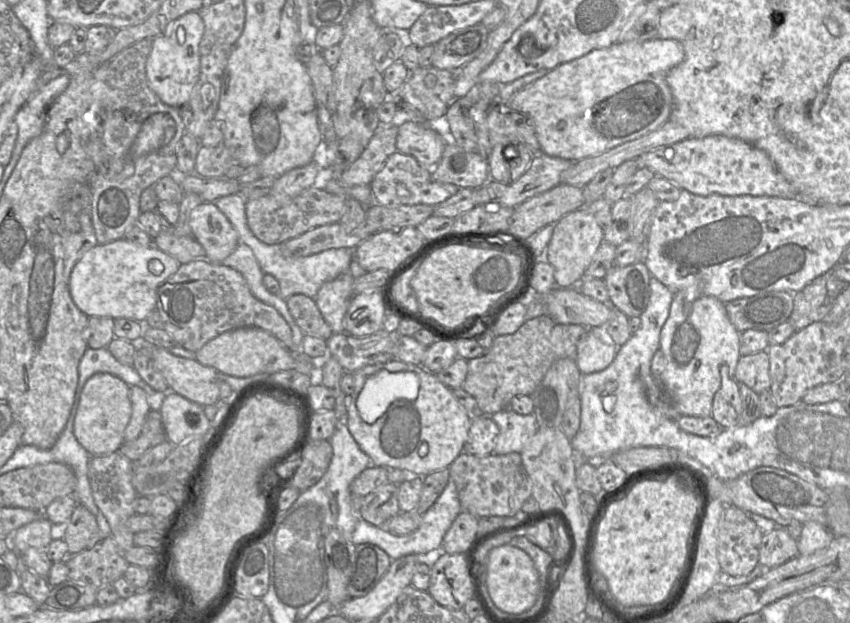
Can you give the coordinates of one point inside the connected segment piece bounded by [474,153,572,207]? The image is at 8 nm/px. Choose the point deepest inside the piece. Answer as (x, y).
(544, 172)

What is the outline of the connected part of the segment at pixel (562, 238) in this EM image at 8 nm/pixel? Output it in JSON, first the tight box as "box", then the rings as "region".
{"box":[547,208,603,288],"region":[[[584,208],[569,212],[560,218],[547,248],[548,262],[554,269],[555,285],[562,288],[577,285],[583,279],[586,269],[603,241],[603,227]]]}

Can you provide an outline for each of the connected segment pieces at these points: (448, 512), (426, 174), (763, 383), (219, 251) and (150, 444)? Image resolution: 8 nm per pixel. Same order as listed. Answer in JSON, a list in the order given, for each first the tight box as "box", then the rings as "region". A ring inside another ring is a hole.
[{"box":[351,478,462,560],"region":[[[450,478],[437,500],[422,514],[421,523],[414,532],[405,535],[396,535],[389,532],[385,527],[375,526],[362,517],[358,517],[351,541],[355,545],[361,543],[374,544],[384,550],[391,560],[409,554],[425,554],[431,550],[441,550],[445,533],[461,511],[462,508],[457,489],[455,483]]]},{"box":[370,151,460,208],"region":[[[399,151],[393,153],[383,168],[375,175],[370,184],[373,203],[392,208],[400,205],[425,204],[437,206],[458,192],[460,187],[451,183],[442,183],[432,177],[432,171],[421,166],[412,156]]]},{"box":[734,351,771,394],"region":[[[767,351],[741,356],[736,366],[734,379],[760,394],[771,387],[769,365]]]},{"box":[190,202,239,263],"region":[[[202,202],[190,214],[191,235],[203,246],[205,256],[213,263],[222,263],[239,245],[237,230],[213,202]]]},{"box":[119,410,166,462],"region":[[[150,410],[139,436],[133,441],[124,442],[119,452],[132,462],[137,462],[144,453],[166,440],[161,413]]]}]

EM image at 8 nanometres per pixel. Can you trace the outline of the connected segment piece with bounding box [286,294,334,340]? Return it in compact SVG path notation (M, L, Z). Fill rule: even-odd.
M295 294L286 301L292 317L305 335L328 340L334 334L323 318L315 299Z

